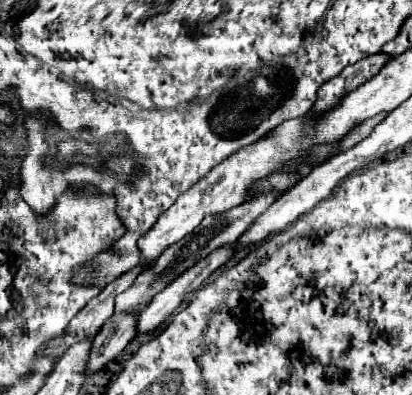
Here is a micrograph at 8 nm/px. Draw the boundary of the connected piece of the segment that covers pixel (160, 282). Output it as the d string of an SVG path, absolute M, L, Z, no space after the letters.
M262 194L254 200L248 200L246 204L240 204L238 208L232 208L230 212L222 212L218 216L206 216L202 220L202 224L190 232L188 236L184 236L180 242L172 244L170 248L164 250L164 254L146 270L142 270L138 274L138 278L134 280L134 284L124 290L122 294L116 296L116 306L114 312L144 312L146 304L150 304L150 300L154 300L154 296L158 292L162 292L162 288L166 288L166 284L170 284L170 280L178 278L182 272L186 272L186 268L190 268L190 264L196 264L198 260L204 260L206 256L210 256L210 252L214 252L214 248L222 248L222 244L230 244L236 242L236 238L278 198L278 194Z

